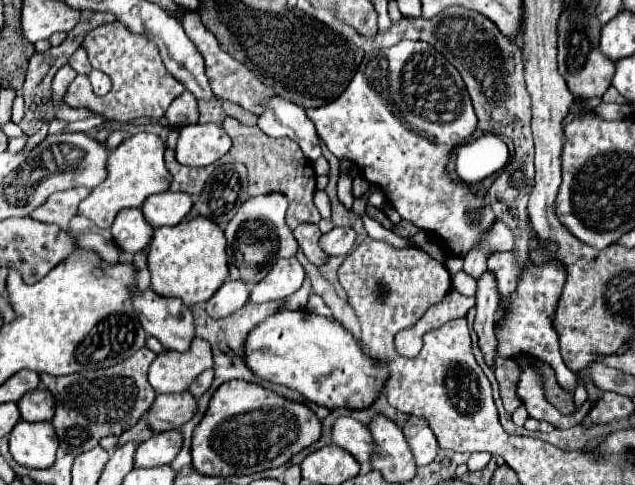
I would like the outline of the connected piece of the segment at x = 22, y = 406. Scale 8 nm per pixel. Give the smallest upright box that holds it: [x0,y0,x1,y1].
[17,388,55,422]

